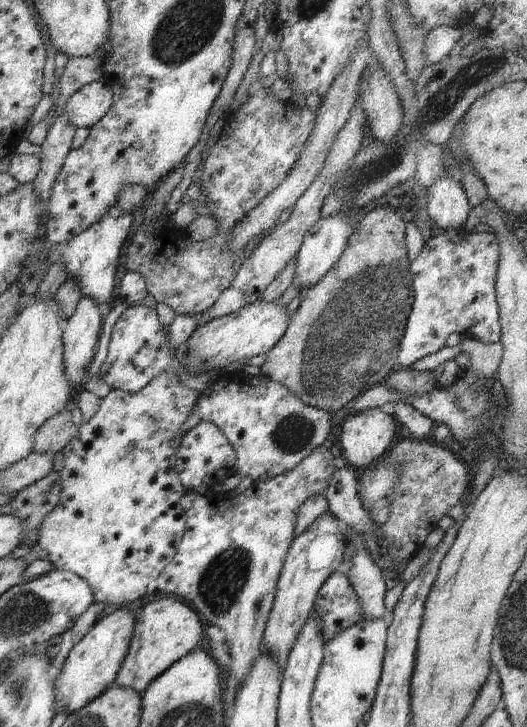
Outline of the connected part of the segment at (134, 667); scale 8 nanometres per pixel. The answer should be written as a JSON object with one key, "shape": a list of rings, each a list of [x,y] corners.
{"shape":[[[163,596],[143,604],[135,614],[133,635],[115,685],[142,694],[146,687],[177,660],[190,654],[196,647],[206,644],[206,626],[197,612],[180,598]]]}

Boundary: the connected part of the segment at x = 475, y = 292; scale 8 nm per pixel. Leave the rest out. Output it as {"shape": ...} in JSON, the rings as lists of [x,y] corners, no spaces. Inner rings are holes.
{"shape":[[[487,229],[465,233],[464,240],[458,244],[450,241],[450,235],[442,231],[426,238],[417,258],[409,266],[414,300],[398,354],[402,366],[408,368],[420,358],[442,350],[452,332],[470,335],[485,343],[501,340],[495,293],[498,261],[499,240]]]}

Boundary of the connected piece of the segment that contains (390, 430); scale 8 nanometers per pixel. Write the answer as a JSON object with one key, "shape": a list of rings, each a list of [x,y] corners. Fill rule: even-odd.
{"shape":[[[372,407],[348,415],[342,426],[342,456],[352,468],[364,468],[380,461],[396,434],[393,415]]]}

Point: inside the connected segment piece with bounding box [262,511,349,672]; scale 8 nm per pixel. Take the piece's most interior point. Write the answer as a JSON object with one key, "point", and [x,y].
{"point":[313,556]}

